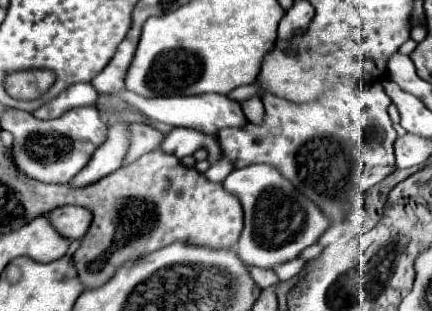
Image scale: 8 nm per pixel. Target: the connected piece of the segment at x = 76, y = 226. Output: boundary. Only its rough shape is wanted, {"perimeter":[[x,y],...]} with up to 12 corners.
{"perimeter":[[58,207],[48,213],[66,239],[82,239],[92,223],[84,207]]}

